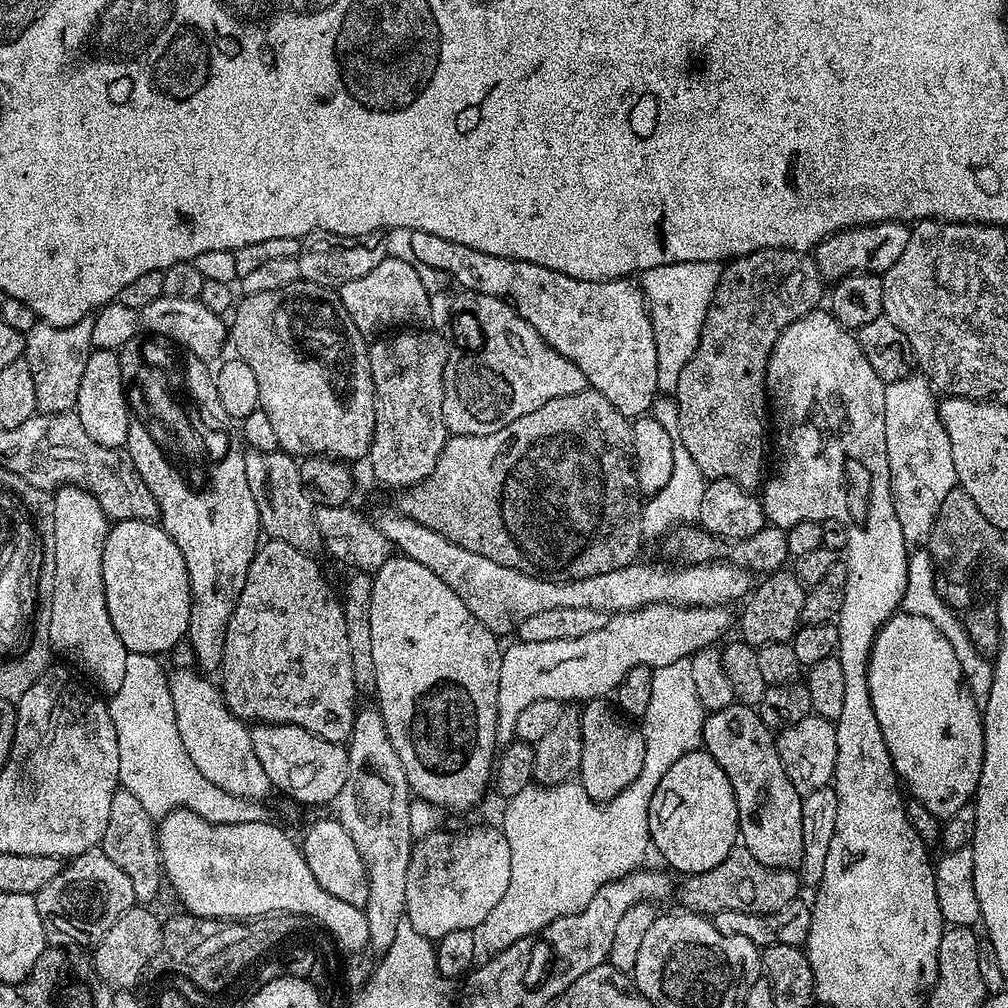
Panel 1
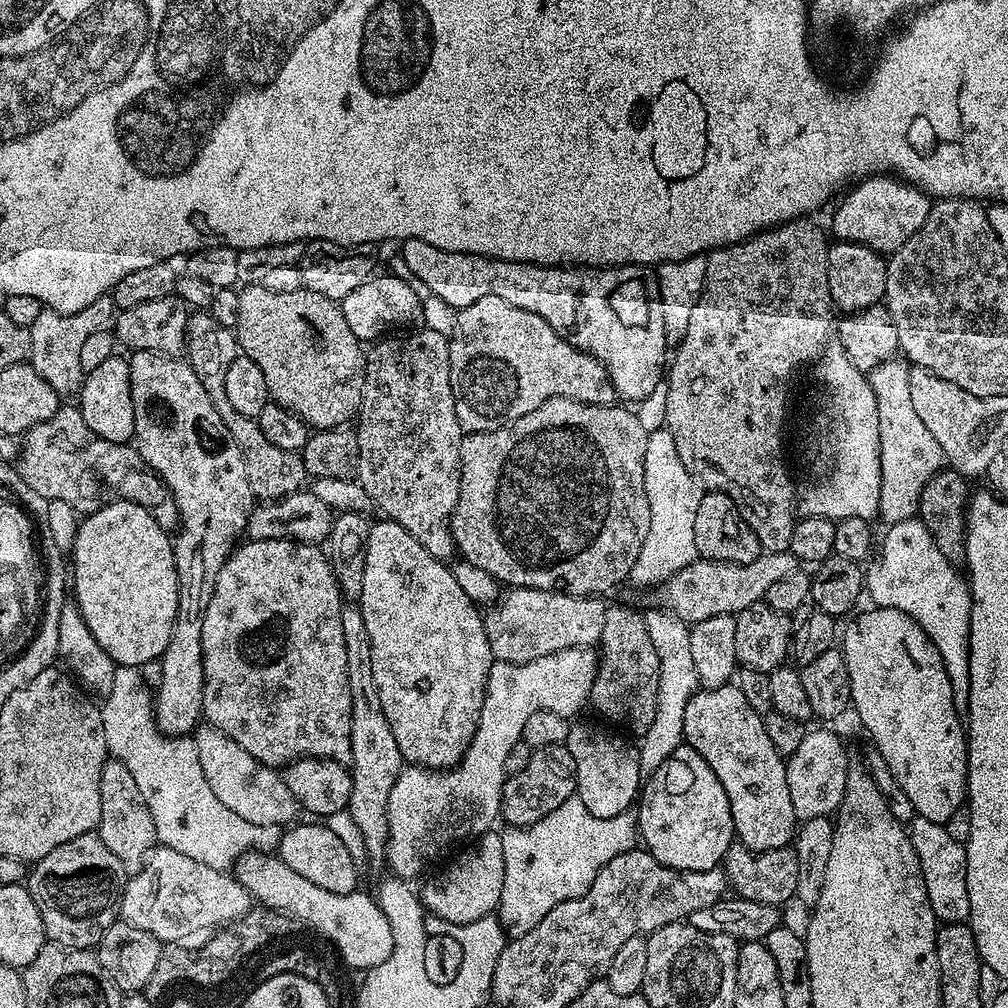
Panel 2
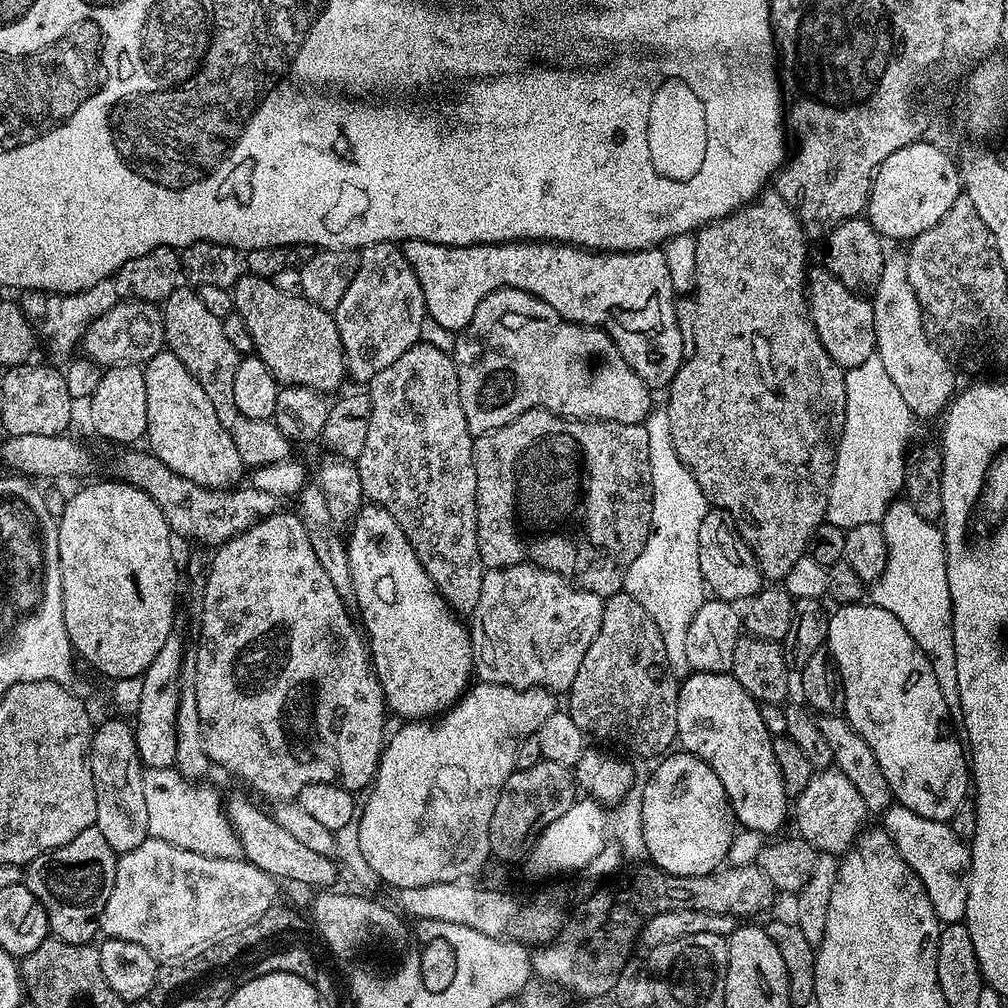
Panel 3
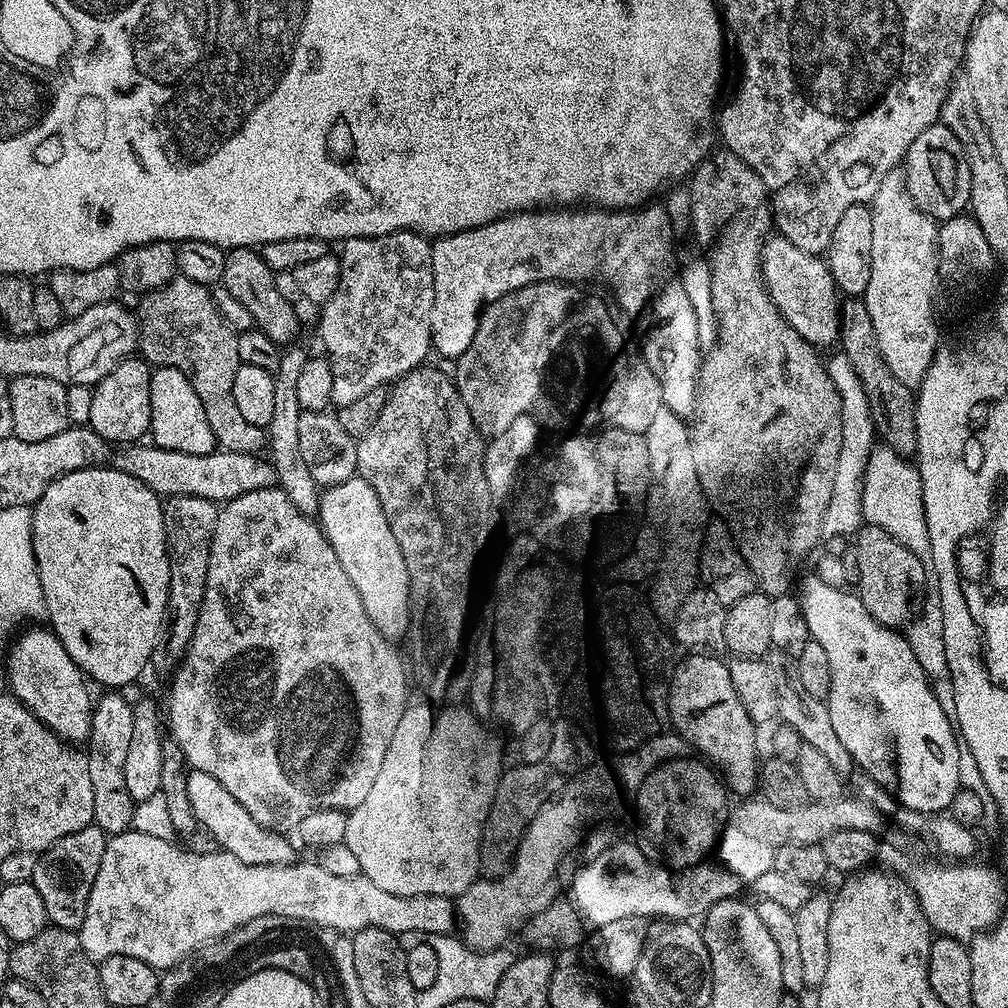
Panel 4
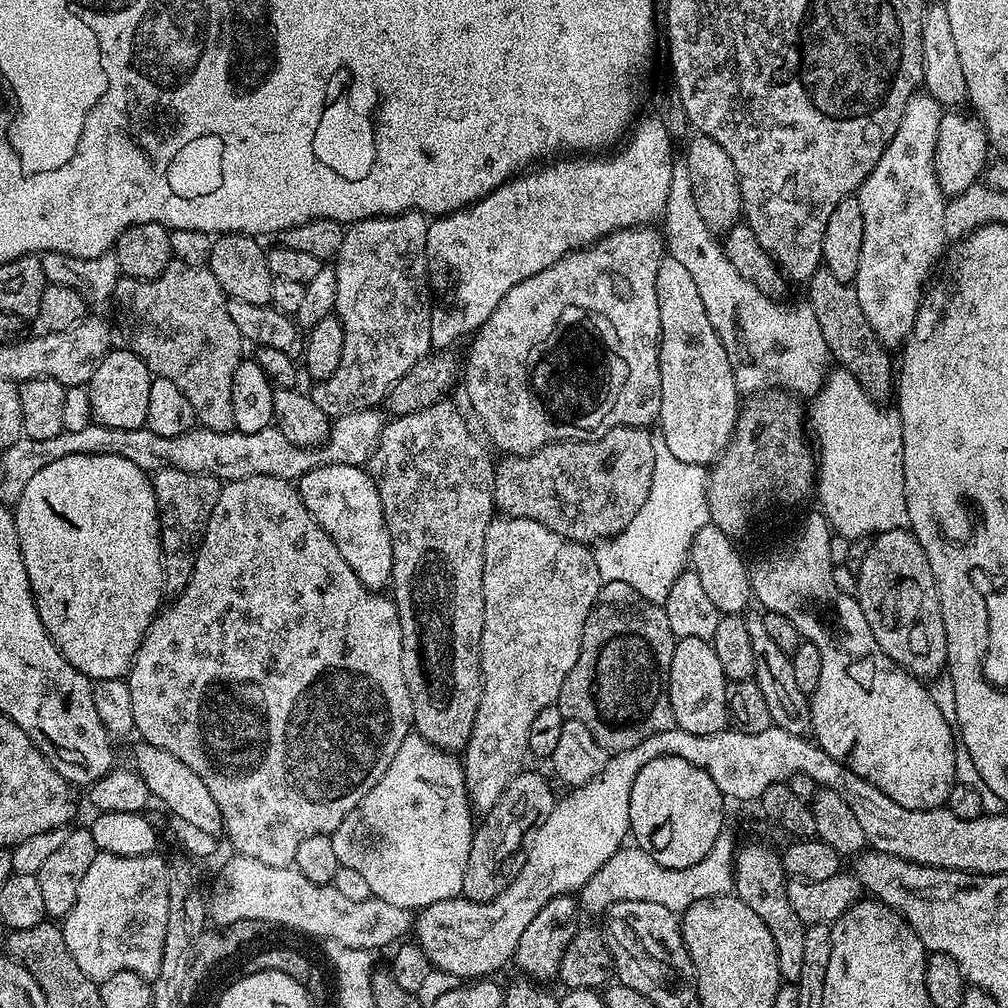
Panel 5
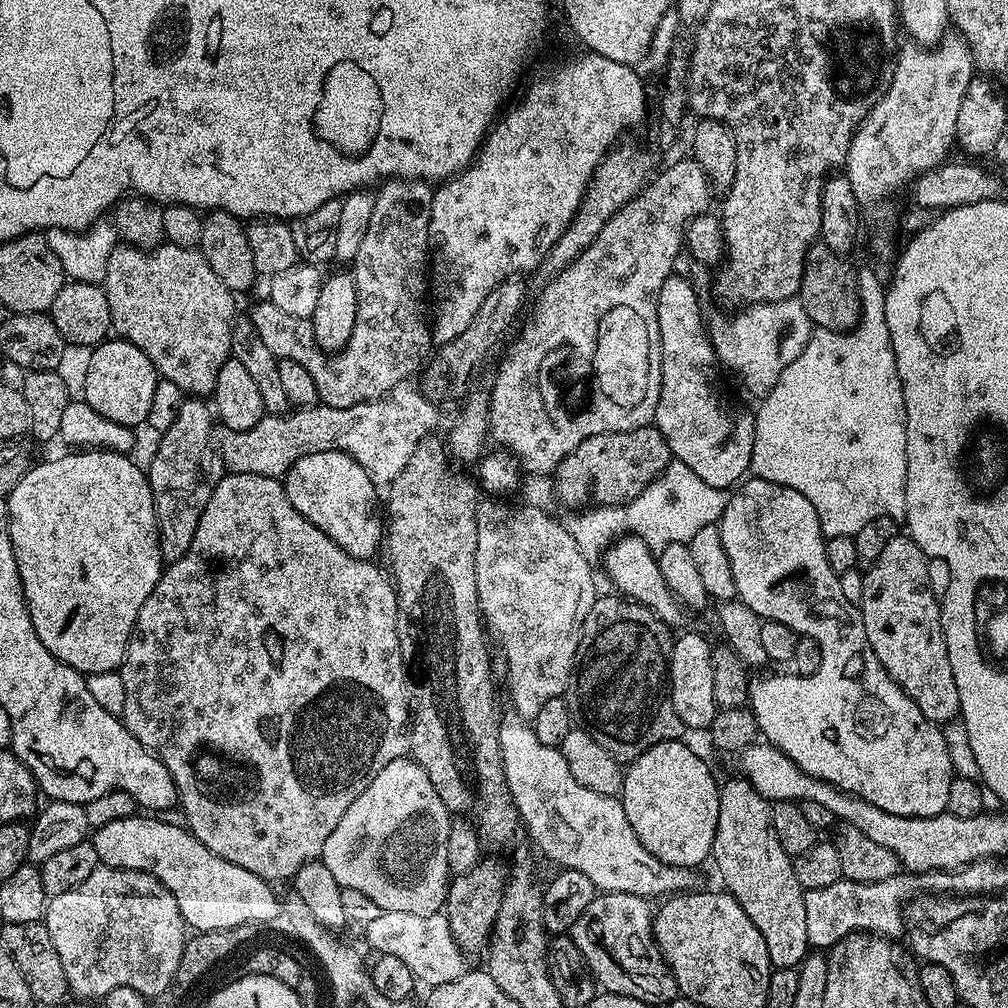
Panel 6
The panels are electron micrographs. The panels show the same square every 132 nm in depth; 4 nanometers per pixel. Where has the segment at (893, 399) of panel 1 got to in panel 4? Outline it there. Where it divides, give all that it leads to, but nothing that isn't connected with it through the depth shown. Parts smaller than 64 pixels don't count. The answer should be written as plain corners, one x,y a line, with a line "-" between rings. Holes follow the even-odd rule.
836,352
831,359
828,358
826,367
830,374
830,380
838,390
842,400
842,450
838,453
838,466
834,470
834,491
830,494
830,506
826,506
826,514
822,518
822,537
842,536
851,537
860,531
862,527
862,486
864,485
864,471
868,465
868,456
878,440
876,424
869,413
869,404
866,402
862,384
854,374
854,368
844,353

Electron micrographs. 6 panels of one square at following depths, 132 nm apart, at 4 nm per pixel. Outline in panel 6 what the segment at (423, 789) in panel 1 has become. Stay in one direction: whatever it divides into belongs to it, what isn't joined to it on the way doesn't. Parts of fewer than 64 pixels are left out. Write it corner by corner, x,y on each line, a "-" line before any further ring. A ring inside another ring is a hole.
344,452
306,454
298,458
294,466
290,466
290,470
282,478
282,483
290,502
294,502
294,510
314,522
314,526
318,526
318,530
322,530
322,534
329,536
335,544
342,546
346,554
359,560
372,560
379,548
381,551
386,540
386,524
382,519
381,501
380,504
376,501
378,485
370,478
370,474
366,474
366,470
362,470
362,466
358,466
358,462
354,462
354,458

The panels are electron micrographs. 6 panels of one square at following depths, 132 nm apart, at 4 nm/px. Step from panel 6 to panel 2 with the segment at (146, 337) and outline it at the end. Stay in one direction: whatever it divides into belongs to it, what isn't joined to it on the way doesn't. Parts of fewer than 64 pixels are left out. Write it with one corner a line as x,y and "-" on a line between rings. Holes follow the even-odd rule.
196,310
189,315
186,362
194,370
206,400
212,403
213,410
220,415
228,431
227,439
232,440
238,450
242,450
242,458
246,462
246,478
250,478
253,497
260,502
280,500
305,487
309,474
304,465
304,457
301,453
281,450
279,446
271,444
266,434
262,434
259,419
238,414
238,410
234,410
234,405
226,399
226,373
230,370
230,362
234,362
237,355
238,345
233,329
222,326
222,322
213,318
208,310

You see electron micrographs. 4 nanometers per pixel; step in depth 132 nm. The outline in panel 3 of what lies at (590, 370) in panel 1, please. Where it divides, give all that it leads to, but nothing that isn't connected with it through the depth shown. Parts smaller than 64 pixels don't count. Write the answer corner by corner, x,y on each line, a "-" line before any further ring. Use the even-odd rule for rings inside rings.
406,240
402,244
406,262
414,270
424,295
424,311
427,319
451,334
459,334
474,318
474,310
482,298
499,288
522,290
542,298
546,306
554,306
562,318
571,324
585,324
601,328
618,346
622,358
646,382
649,389
667,389
674,374
678,374
685,358
682,354
682,329
675,317
678,293
672,289
670,270
659,247
643,248
637,252
591,252
588,248
576,248
572,244
551,242
517,242
515,244
477,244
476,246
442,246
434,242

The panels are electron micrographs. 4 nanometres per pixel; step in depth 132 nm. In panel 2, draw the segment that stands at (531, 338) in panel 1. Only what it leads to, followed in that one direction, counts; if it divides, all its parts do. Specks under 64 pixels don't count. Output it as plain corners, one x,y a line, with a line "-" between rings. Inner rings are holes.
483,296
470,302
470,306
459,309
455,316
448,342
450,386
454,394
454,410
465,433
498,430
522,418
522,414
538,410
542,402
559,396
587,404
617,403
618,397
610,382
610,374
606,374
602,362
570,346
570,342
554,334
554,330
550,330
550,322
538,318
538,314
530,314
530,310
518,310
518,306
510,306
510,302
497,296

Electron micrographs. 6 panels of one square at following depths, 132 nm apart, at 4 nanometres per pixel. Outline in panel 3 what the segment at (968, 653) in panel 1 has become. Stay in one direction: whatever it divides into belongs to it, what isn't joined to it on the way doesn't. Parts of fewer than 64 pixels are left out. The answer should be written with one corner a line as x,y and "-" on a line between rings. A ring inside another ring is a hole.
906,498
893,500
879,525
886,534
888,561
882,574
871,585
871,603
882,610
890,610
890,614
906,626
906,634
910,634
926,658
930,658
934,678
938,678
938,690
942,690
942,698
946,698
946,710
952,719
952,727
963,729
962,702
958,698
958,662
954,658
950,582
946,579
944,533
933,521
922,518
922,514
918,514

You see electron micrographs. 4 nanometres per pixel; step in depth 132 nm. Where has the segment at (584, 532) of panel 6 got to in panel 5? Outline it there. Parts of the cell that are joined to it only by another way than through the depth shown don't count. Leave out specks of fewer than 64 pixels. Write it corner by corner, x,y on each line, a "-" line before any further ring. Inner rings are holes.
653,435
654,478
650,482
650,494
642,502
642,510
634,514
630,526
611,540
602,540
595,545
594,555
598,574
607,577
608,564
624,564
623,580
642,598
663,605
670,588
683,572
690,560
694,534
702,530
708,519
708,478
703,464
691,464
674,458
666,438

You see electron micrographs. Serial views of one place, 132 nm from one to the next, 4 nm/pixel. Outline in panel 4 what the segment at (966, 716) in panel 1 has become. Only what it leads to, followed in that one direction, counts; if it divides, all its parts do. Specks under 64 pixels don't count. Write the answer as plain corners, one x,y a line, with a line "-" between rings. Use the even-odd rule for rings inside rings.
814,574
809,575
804,589
798,592
798,599
812,639
826,650
830,662
830,690
826,697
830,723
834,725
834,734
838,734
842,746
850,750
853,765
875,784
892,793
901,808
929,814
948,810
956,792
961,789
958,770
962,767
962,744
954,721
946,718
946,710
938,706
928,675
922,666
918,666
914,650
910,650
907,635
876,621
870,610
862,606
855,591
826,586
826,582

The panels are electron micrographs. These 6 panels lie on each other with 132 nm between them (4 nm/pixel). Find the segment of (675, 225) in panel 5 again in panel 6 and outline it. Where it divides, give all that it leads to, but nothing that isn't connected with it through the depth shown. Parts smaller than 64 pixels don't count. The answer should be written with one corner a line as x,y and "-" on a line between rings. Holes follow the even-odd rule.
797,297
774,303
748,304
746,312
734,318
720,318
709,329
717,361
738,374
745,388
756,398
772,391
781,372
794,362
814,331
814,325

